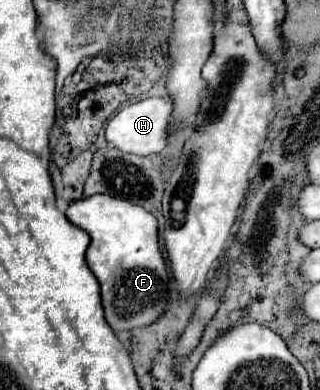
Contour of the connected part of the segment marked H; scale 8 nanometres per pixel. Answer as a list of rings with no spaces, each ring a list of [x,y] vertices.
[[[149,97],[137,103],[131,103],[123,107],[115,117],[107,123],[105,139],[109,145],[113,145],[119,151],[133,153],[133,155],[151,155],[151,153],[161,153],[165,149],[165,133],[169,127],[169,115],[171,115],[171,99],[159,99],[159,97]]]

